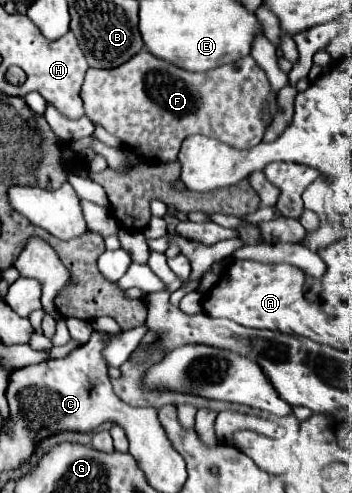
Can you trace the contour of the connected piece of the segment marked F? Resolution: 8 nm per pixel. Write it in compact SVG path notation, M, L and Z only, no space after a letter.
M142 50L126 64L112 70L88 70L86 80L80 92L84 100L86 116L102 126L106 132L120 138L128 148L140 150L146 158L156 158L152 162L170 162L176 158L186 136L202 134L212 136L220 142L232 144L238 150L252 148L262 142L264 130L268 126L264 106L272 98L272 86L266 78L266 72L254 62L252 56L240 58L234 64L220 66L206 74L196 74L188 70L180 70L170 62L162 62L154 58L154 54Z

